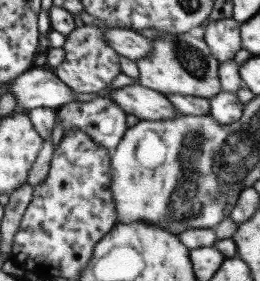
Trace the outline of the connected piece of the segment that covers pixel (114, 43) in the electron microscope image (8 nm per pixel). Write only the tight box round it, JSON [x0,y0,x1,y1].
[103,29,153,61]

